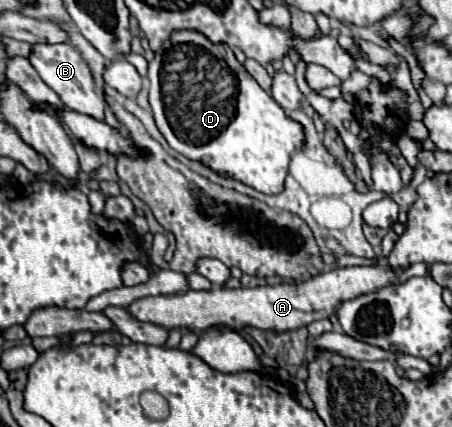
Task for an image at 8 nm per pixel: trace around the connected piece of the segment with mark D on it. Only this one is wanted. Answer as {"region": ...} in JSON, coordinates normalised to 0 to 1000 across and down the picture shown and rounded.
{"region":[[[387,73],[361,105],[356,152],[356,218],[365,269],[396,330],[374,330],[383,349],[427,377],[445,377],[489,410],[507,410],[577,452],[622,452],[639,400],[644,363],[670,349],[675,307],[670,293],[631,269],[608,232],[546,176],[546,162],[520,138],[511,110],[498,101],[467,101],[440,73]]]}

